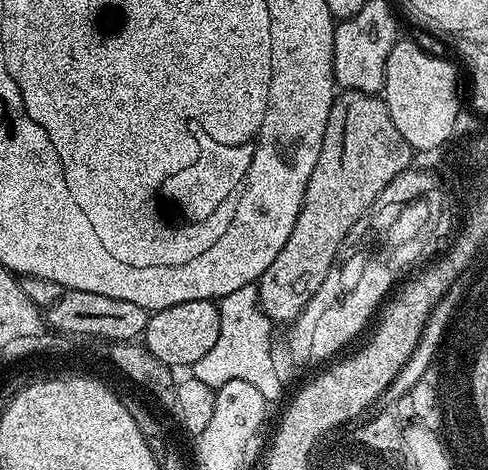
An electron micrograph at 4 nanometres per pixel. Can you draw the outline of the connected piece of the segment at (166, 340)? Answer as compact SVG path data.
M194 300L177 302L177 306L165 306L165 310L150 313L141 342L149 354L153 354L153 358L161 358L161 362L173 370L187 370L191 365L201 362L205 354L209 354L210 348L217 343L217 334L221 334L218 303L214 300Z

